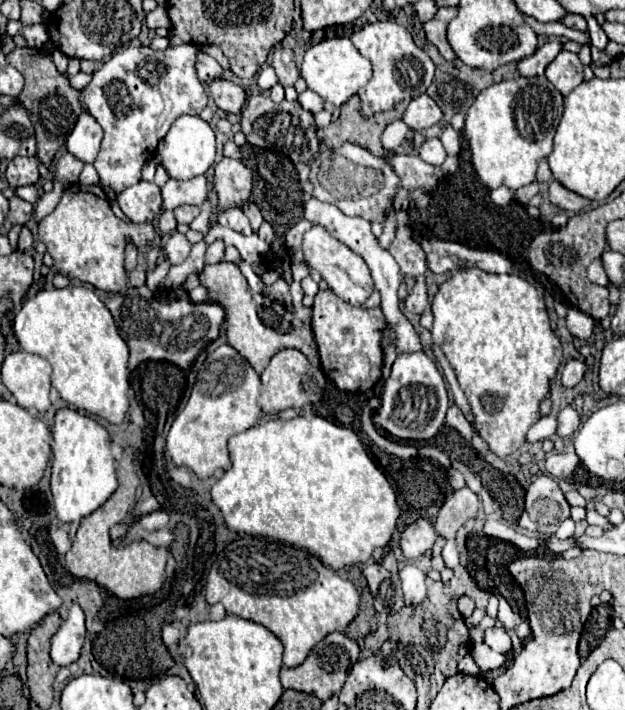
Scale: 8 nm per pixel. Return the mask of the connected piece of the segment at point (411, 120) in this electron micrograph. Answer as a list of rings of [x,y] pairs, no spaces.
[[[420,94],[420,96],[412,98],[402,120],[412,130],[424,130],[424,128],[438,124],[440,118],[442,118],[442,110],[438,108],[438,104],[428,94]]]

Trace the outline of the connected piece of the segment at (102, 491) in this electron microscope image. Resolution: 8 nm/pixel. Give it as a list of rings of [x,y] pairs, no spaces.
[[[60,408],[54,416],[54,462],[52,462],[52,496],[56,514],[62,522],[78,522],[100,508],[118,488],[116,466],[112,458],[112,440],[108,430],[90,414],[74,408]]]

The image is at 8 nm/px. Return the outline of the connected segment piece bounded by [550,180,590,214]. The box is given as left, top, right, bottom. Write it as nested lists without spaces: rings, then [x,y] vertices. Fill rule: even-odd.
[[[550,182],[550,202],[560,208],[560,210],[568,210],[568,212],[574,212],[578,214],[580,210],[584,210],[590,202],[582,196],[578,196],[576,192],[564,188],[560,182]]]

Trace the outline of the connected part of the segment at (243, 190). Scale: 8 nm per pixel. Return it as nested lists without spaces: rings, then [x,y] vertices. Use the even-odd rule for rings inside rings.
[[[222,158],[216,166],[216,192],[220,208],[228,210],[234,204],[244,204],[252,192],[252,172],[240,160]]]

